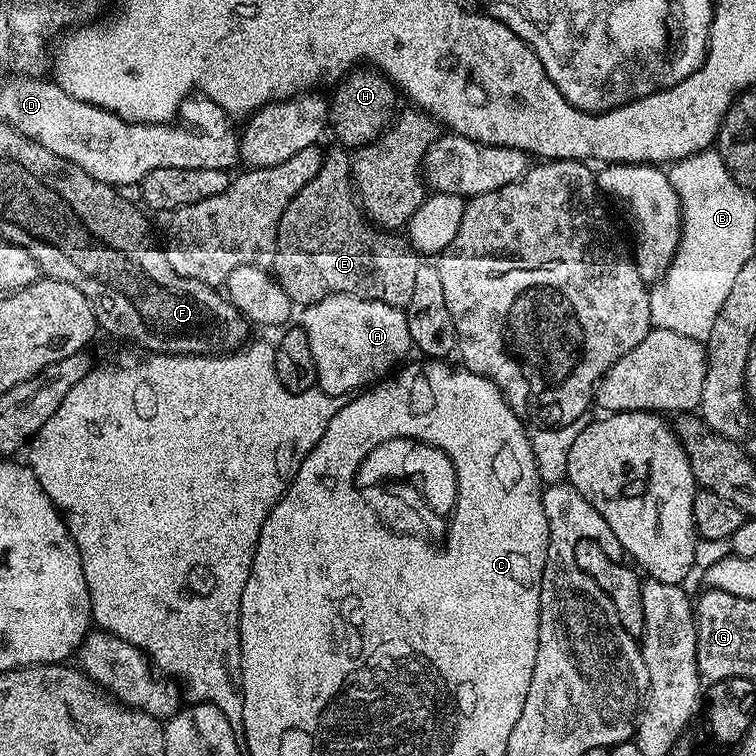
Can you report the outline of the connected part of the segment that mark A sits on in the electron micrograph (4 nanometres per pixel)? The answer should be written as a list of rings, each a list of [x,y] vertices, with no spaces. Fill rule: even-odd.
[[[337,292],[321,297],[305,310],[302,320],[321,392],[341,398],[359,393],[387,377],[410,352],[412,339],[405,309]]]

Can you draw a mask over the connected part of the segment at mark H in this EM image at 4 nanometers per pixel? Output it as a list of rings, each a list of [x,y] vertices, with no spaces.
[[[360,66],[347,73],[335,88],[336,93],[330,96],[328,106],[328,128],[341,140],[337,141],[345,149],[355,150],[363,144],[374,142],[392,123],[397,111],[398,89],[384,73],[371,66]]]

